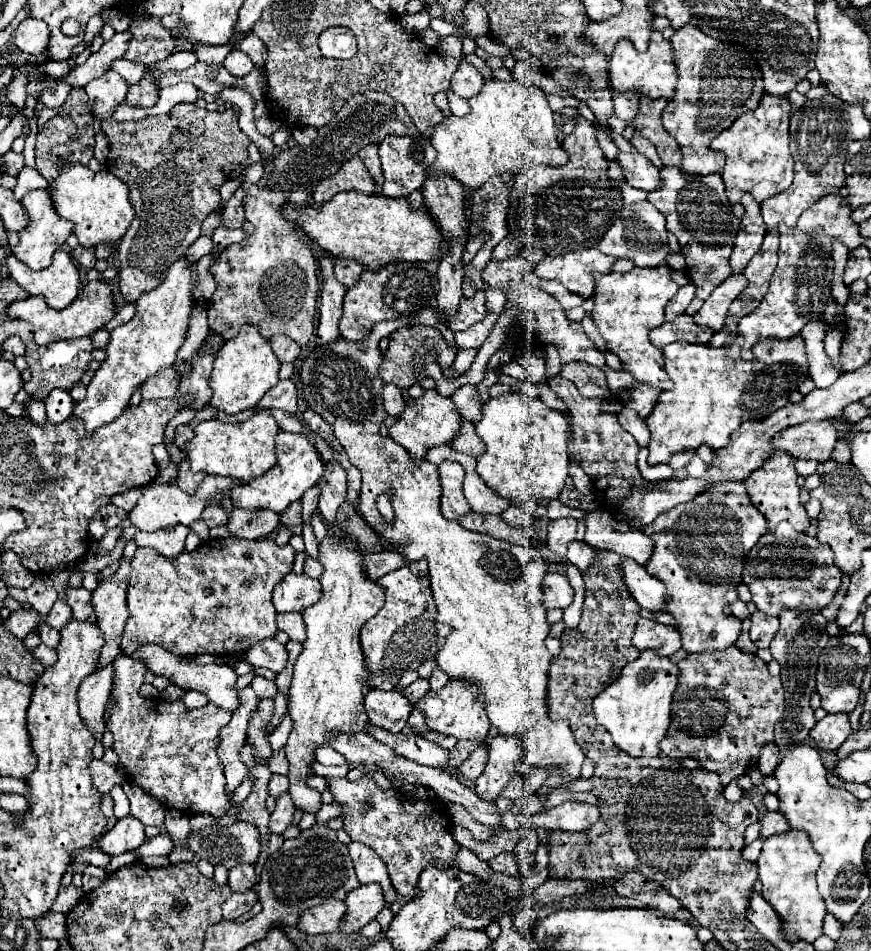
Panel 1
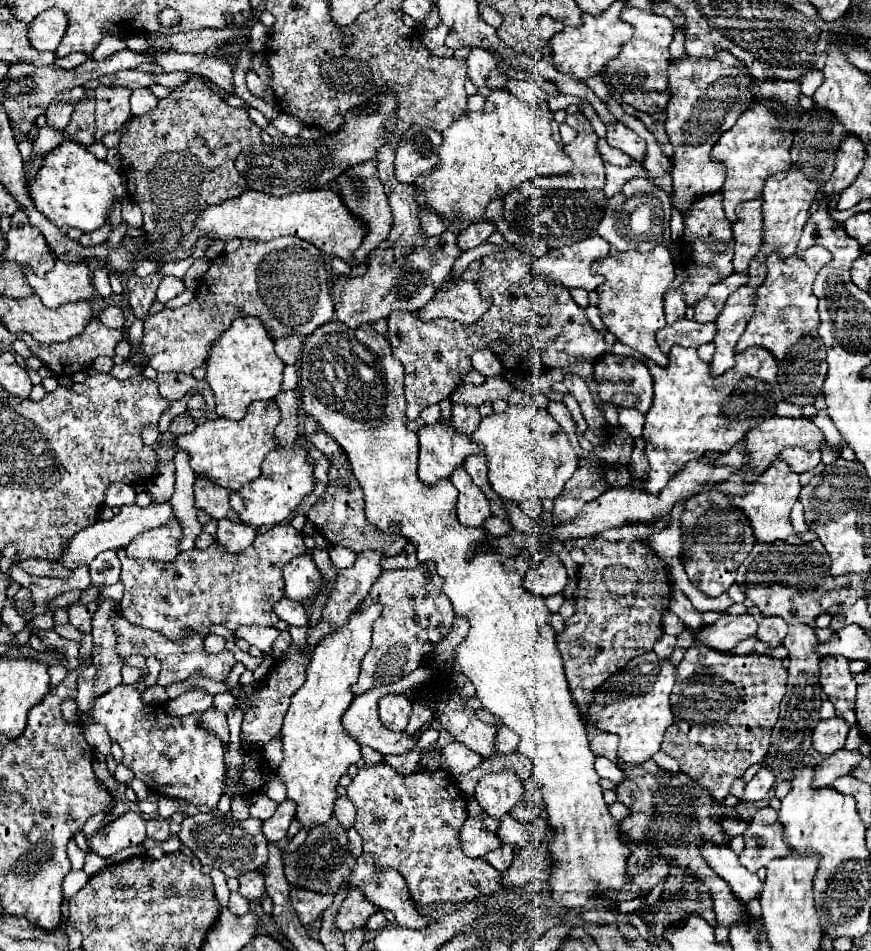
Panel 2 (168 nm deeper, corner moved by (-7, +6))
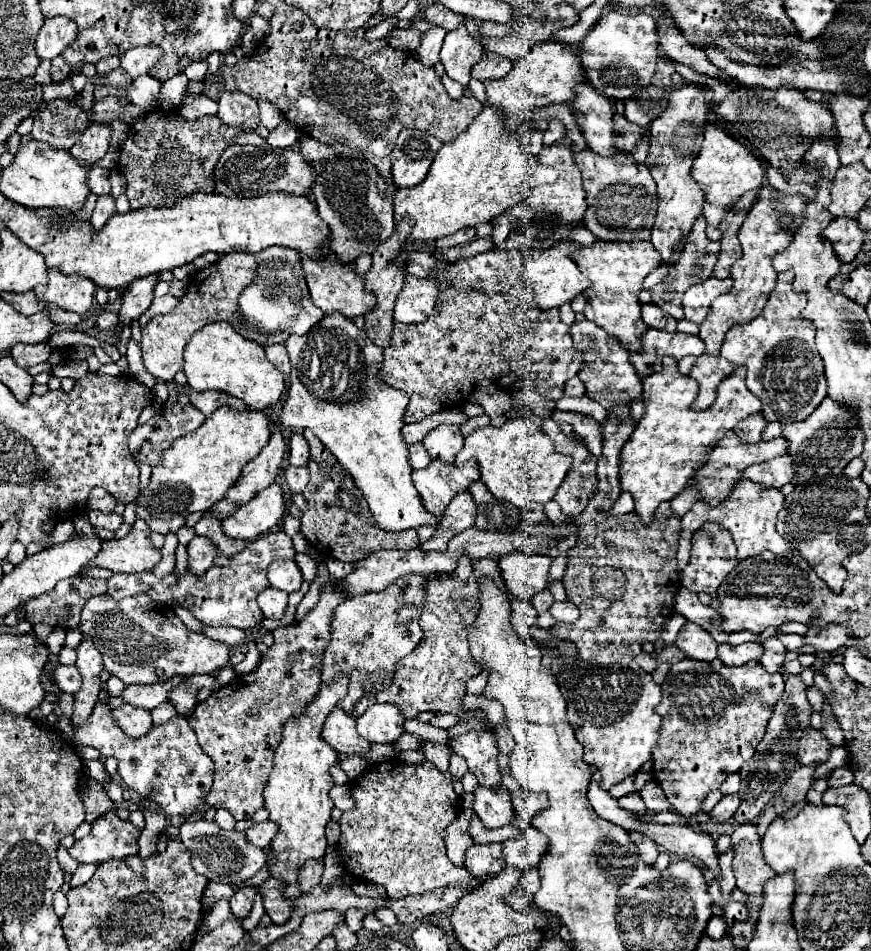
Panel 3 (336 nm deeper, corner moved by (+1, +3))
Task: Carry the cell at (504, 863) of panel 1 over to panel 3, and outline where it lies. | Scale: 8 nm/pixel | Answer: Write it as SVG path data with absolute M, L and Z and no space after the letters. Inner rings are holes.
M490 843L490 845L474 845L470 851L466 851L466 869L472 871L474 877L492 877L498 875L504 869L504 855L502 855L502 843Z

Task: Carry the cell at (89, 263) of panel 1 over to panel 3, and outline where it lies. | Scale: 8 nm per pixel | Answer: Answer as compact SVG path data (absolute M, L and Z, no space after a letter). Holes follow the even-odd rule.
M108 195L108 197L100 197L96 201L96 207L94 207L94 213L90 217L90 225L96 229L96 231L102 231L104 225L108 223L108 219L114 215L116 207L114 207L114 197Z

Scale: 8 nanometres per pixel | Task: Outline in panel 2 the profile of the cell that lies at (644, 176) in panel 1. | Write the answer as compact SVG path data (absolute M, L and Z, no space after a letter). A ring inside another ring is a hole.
M610 122L606 124L606 142L612 148L622 150L624 154L628 154L634 160L644 160L646 154L646 142L632 132L628 126L624 126L622 122Z

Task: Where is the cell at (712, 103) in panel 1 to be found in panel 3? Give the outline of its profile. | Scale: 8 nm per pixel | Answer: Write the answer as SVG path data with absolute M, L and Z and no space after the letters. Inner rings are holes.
M684 83L674 87L668 99L668 107L664 113L650 125L650 151L646 159L646 167L650 169L656 185L658 185L658 213L652 231L652 245L660 251L664 263L674 263L678 247L686 241L690 227L696 217L702 213L702 205L706 199L704 189L692 179L690 167L702 147L704 135L702 125L710 117L710 105L706 101L706 89L696 83Z

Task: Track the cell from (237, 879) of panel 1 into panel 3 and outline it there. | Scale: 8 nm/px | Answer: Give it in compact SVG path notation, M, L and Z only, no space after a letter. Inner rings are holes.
M244 887L244 889L238 889L232 899L230 899L230 907L232 907L232 913L236 913L238 917L248 917L250 909L252 909L252 901L254 901L254 887Z

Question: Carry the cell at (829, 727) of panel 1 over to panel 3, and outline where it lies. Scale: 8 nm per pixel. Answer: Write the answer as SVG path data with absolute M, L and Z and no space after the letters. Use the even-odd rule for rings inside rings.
M808 727L798 743L798 761L802 765L806 763L824 763L830 757L832 745L826 739L826 735L822 735L822 731Z

